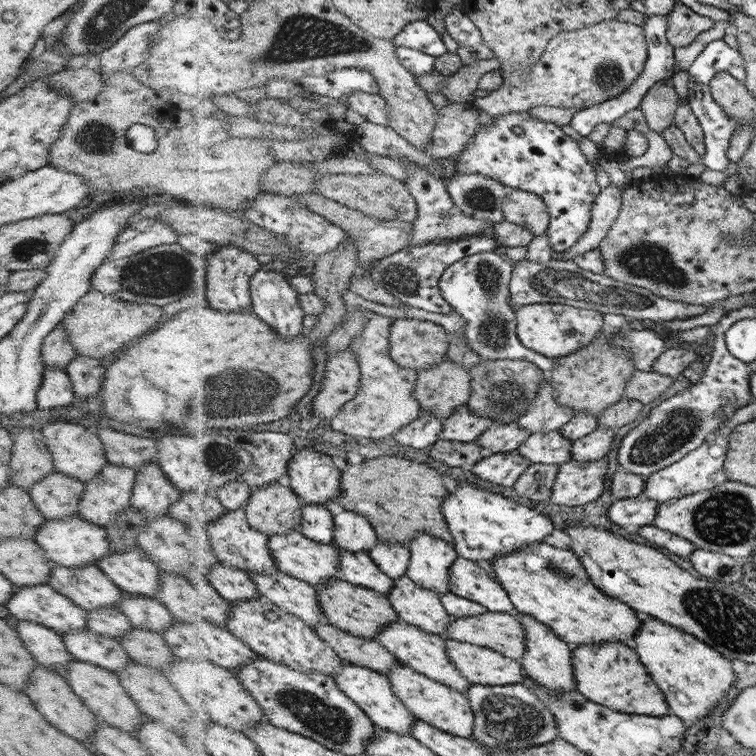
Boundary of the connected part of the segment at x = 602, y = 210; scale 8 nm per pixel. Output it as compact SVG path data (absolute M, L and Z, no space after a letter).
M614 185L602 189L591 208L591 221L588 230L572 248L557 257L572 261L576 256L599 248L602 239L609 233L613 222L620 214L622 191Z

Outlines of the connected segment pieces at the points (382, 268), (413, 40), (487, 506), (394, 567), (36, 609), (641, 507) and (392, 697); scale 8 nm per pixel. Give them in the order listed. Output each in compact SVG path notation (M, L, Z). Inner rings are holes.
M478 234L438 243L424 243L413 247L406 247L396 254L388 255L382 260L371 264L370 278L387 288L391 294L403 300L405 304L421 308L424 311L448 315L452 307L442 298L441 280L442 273L454 262L467 256L499 250L495 237Z
M428 19L409 24L409 27L398 34L394 41L398 48L406 46L406 48L414 48L436 57L447 52L440 32L432 26L432 23L430 24Z
M471 482L458 484L456 491L449 493L442 501L442 513L453 536L454 550L457 550L462 558L475 562L493 562L503 554L522 550L535 543L543 543L544 538L552 534L552 522L545 514L540 514L540 511L536 512L532 507L522 506L522 502L516 504L500 493L479 489Z
M380 540L370 553L376 564L391 578L398 581L407 576L413 555L411 546L390 545Z
M50 584L36 586L16 586L16 591L6 604L12 616L18 620L29 620L56 631L58 634L65 632L80 632L87 628L87 610L74 604L67 596L54 590Z
M643 495L619 500L608 506L607 519L611 524L633 529L653 525L661 508L660 504L657 500L650 500Z
M344 663L343 671L339 672L336 676L340 688L343 688L344 692L347 692L352 700L357 701L365 709L378 728L388 729L398 734L414 736L415 724L417 724L419 718L410 710L409 705L398 696L393 687L391 677L360 664Z

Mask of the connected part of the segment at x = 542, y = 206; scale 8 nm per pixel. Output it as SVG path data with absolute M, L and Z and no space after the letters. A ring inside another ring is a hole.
M525 190L510 191L504 200L504 217L529 229L534 236L544 234L549 228L550 215L544 199Z

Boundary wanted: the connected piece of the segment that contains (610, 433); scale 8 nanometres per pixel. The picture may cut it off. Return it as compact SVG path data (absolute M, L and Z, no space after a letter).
M613 428L596 429L594 432L573 441L573 460L592 462L600 460L612 448L616 430Z

